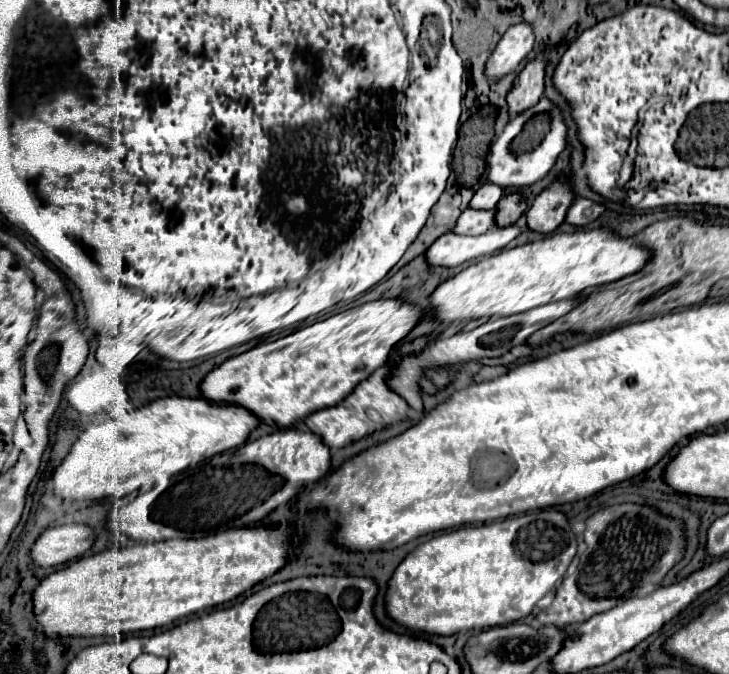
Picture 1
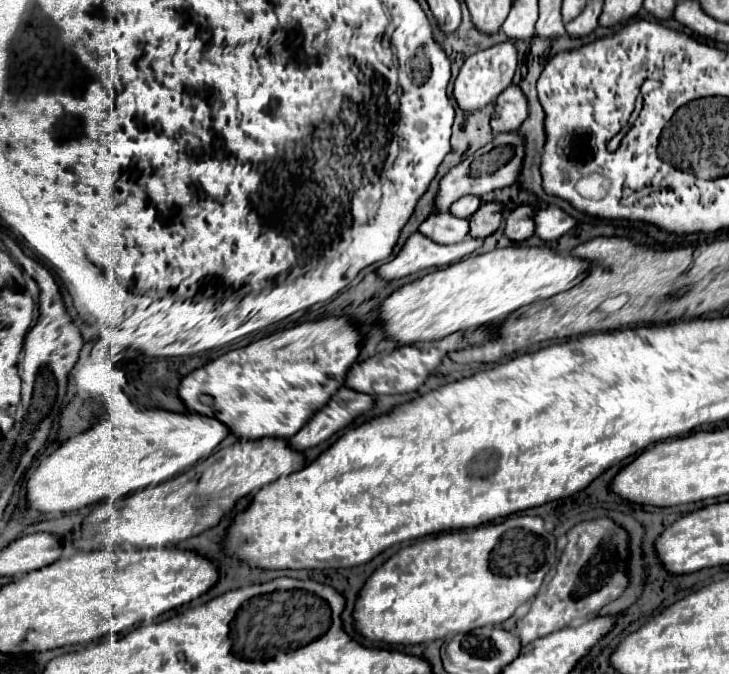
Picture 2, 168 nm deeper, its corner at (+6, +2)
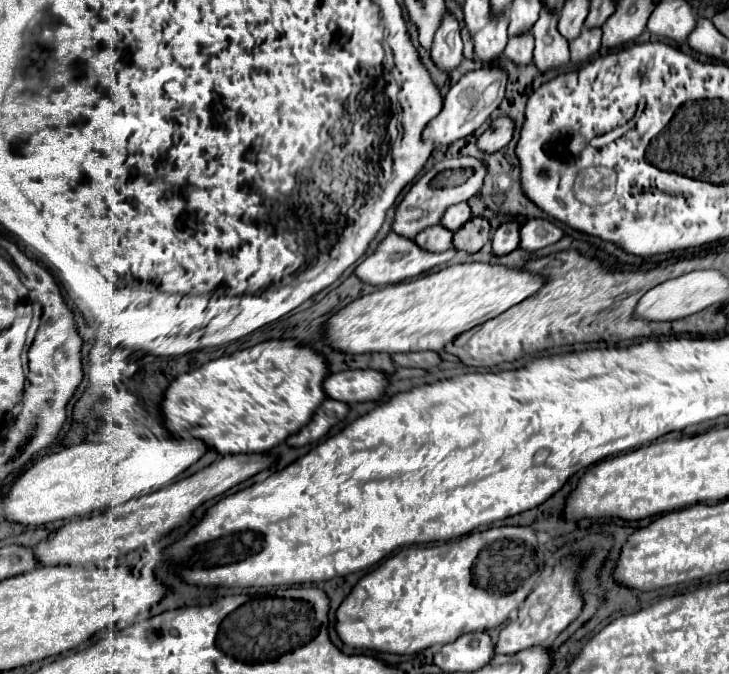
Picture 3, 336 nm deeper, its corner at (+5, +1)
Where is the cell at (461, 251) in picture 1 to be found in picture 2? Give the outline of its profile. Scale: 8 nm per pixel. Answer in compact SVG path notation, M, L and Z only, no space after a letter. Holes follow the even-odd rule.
M413 232L401 246L399 254L391 262L381 264L375 272L383 280L395 280L395 278L403 278L403 276L415 274L425 268L449 266L449 264L461 260L463 256L473 254L481 244L483 244L483 240L469 236L463 242L445 246L445 244L437 244L437 242L429 240L421 232Z

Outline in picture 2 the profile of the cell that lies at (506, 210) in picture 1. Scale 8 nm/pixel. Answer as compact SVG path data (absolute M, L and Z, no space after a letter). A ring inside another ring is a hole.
M499 202L481 204L477 214L473 214L473 218L469 220L469 226L471 226L469 234L473 238L487 238L493 232L497 232L503 222L501 212L503 212L503 204L499 204Z

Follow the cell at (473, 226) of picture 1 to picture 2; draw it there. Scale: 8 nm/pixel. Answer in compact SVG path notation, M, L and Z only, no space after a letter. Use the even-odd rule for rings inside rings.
M449 212L431 214L425 222L421 222L419 232L437 244L457 244L469 234L469 220L455 218Z

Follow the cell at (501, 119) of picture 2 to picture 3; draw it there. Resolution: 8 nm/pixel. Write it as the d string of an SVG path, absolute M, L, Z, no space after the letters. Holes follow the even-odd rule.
M498 117L490 123L490 129L478 137L478 147L486 153L494 153L512 141L514 121L510 117Z

